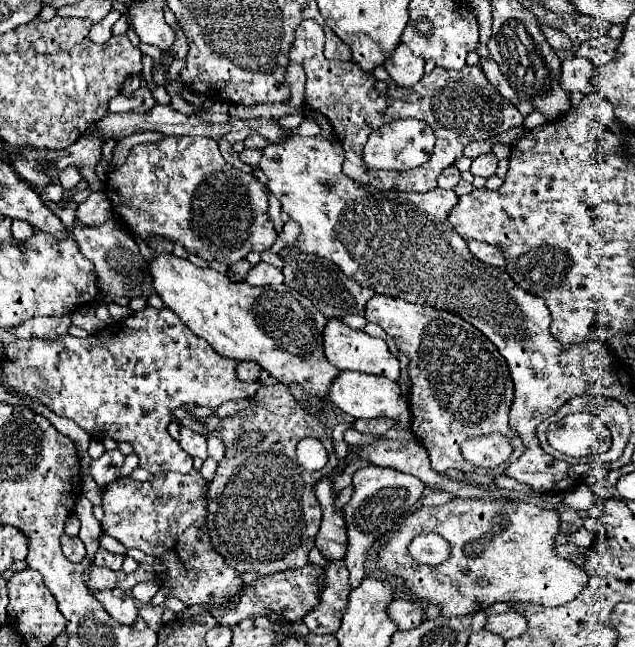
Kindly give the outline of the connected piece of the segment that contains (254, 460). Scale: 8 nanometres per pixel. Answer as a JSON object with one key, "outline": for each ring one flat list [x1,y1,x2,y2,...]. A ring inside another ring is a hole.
{"outline":[[284,384,274,386,262,386,258,392,252,394,252,402,248,412,238,412,226,418,218,416,206,416,206,418,194,418,200,424,206,424,208,436,214,434,222,438,226,446,224,460,218,464,216,476,210,482,208,488,208,536,210,542,216,542,216,552,224,556,226,564,230,568,236,568,238,572,256,572,256,574,274,574,286,568,302,568,308,564,308,552,314,548,314,536,320,528,322,510,320,502,314,496,314,486,318,480,326,478,338,464,338,458,334,454,332,440,326,434,326,428,320,424,318,416,310,414,306,408,300,406,300,402,294,400,294,396,288,392],[246,430,260,430,264,432,264,444,252,448,252,452,236,452,234,450,234,438,242,436],[302,438,316,438,328,446,328,464,318,472,308,472,296,462,296,444]]}

